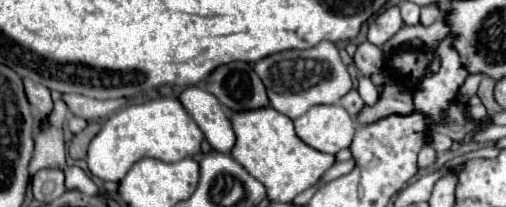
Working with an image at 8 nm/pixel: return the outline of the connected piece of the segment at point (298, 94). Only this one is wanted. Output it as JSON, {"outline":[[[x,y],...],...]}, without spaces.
{"outline":[[[321,42],[309,50],[287,50],[267,56],[255,62],[255,72],[267,88],[271,106],[291,120],[303,116],[311,106],[337,104],[353,88],[347,66],[341,62],[333,42]]]}

